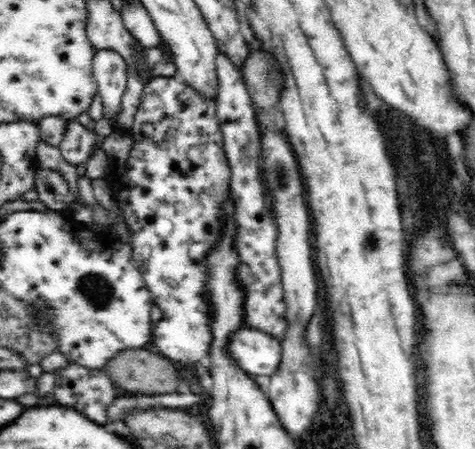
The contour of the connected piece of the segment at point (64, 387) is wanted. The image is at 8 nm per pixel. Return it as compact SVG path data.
M70 362L64 368L53 370L53 374L55 384L51 394L58 405L70 406L92 422L109 428L110 422L106 417L106 408L116 399L116 384L103 370L89 369L86 366Z

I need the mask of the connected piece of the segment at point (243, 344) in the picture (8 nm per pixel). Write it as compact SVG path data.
M242 327L230 336L227 353L244 371L254 375L273 375L279 367L282 344L270 334Z

